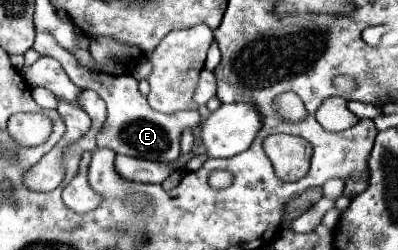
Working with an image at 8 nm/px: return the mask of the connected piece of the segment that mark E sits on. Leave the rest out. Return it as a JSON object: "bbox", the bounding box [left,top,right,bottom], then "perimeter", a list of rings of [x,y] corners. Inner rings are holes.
{"bbox":[32,31,200,163],"perimeter":[[[36,31],[36,41],[32,45],[32,49],[36,49],[40,55],[50,55],[54,59],[58,59],[64,67],[64,71],[68,73],[68,77],[80,87],[80,89],[94,89],[108,107],[108,117],[106,123],[102,127],[102,131],[98,133],[98,147],[106,147],[112,149],[120,155],[132,155],[132,157],[140,157],[140,159],[148,159],[148,161],[166,161],[172,163],[180,157],[180,137],[184,131],[192,131],[200,125],[200,115],[198,111],[180,111],[180,113],[172,113],[172,115],[164,115],[154,111],[146,97],[138,91],[138,81],[132,75],[122,75],[122,77],[112,77],[106,73],[92,73],[84,67],[80,67],[76,63],[76,59],[62,47],[58,47],[58,43],[46,33],[46,31]]]}

